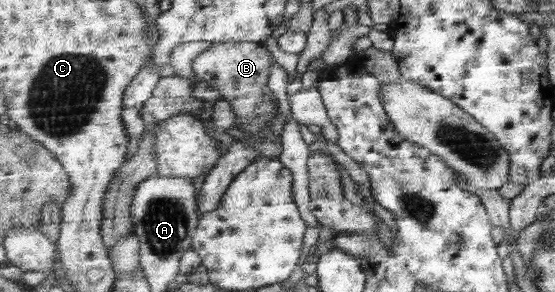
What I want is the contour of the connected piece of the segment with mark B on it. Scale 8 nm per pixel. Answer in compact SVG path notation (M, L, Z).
M213 43L194 63L194 75L205 81L213 90L220 93L220 98L229 101L236 115L235 127L249 135L244 142L259 152L259 157L279 158L283 154L282 138L276 136L270 128L273 118L279 114L277 102L269 90L269 74L276 63L264 44Z

